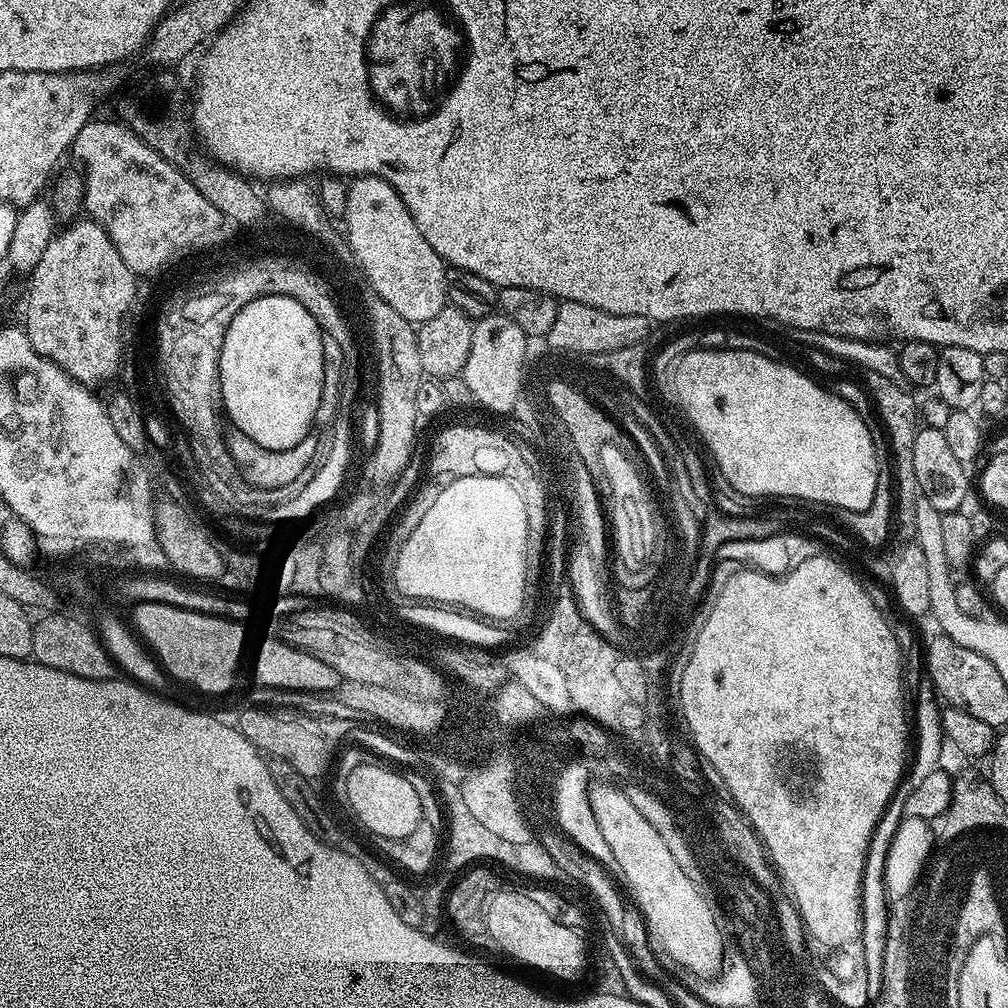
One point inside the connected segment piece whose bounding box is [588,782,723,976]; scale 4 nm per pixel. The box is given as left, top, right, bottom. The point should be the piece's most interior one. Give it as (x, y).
(676, 917)

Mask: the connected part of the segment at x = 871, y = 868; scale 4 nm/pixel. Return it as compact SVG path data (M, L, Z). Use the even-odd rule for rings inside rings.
M905 780L901 781L887 809L880 816L880 820L876 824L871 842L868 844L867 858L864 860L864 872L861 880L861 938L865 947L867 982L863 993L865 998L869 999L869 1003L872 1004L880 999L882 992L883 952L890 913L890 906L888 906L890 904L884 886L885 860L894 834L904 818L906 798L909 798L911 792L911 786Z

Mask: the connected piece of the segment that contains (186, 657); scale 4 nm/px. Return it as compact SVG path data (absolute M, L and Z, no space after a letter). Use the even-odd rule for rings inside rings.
M137 604L131 610L139 639L151 649L164 672L169 677L177 676L193 684L200 692L228 694L240 686L236 684L243 682L248 668L252 671L251 683L256 686L328 694L328 691L331 693L342 684L342 678L334 666L322 662L322 658L314 658L314 654L283 644L281 640L264 638L261 644L252 648L248 641L248 628L243 623L222 616L187 612L165 604ZM251 648L252 657L248 660Z

